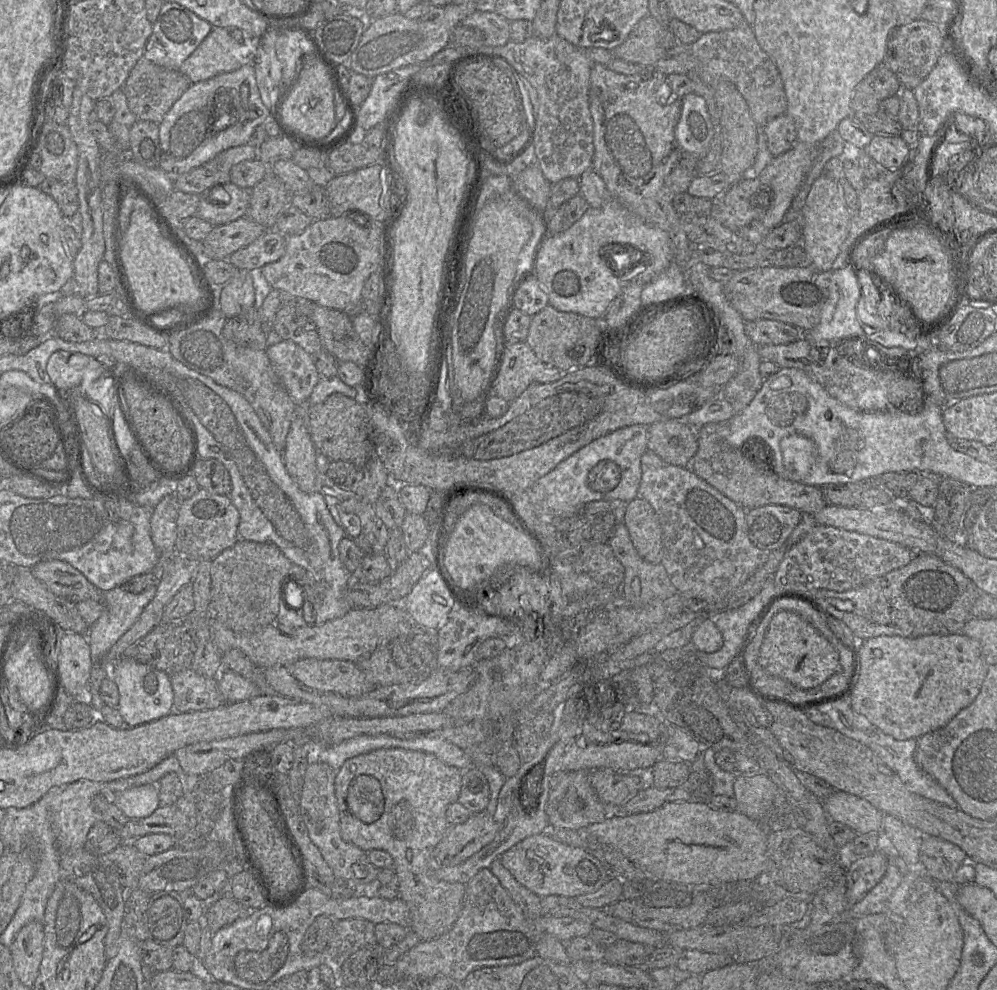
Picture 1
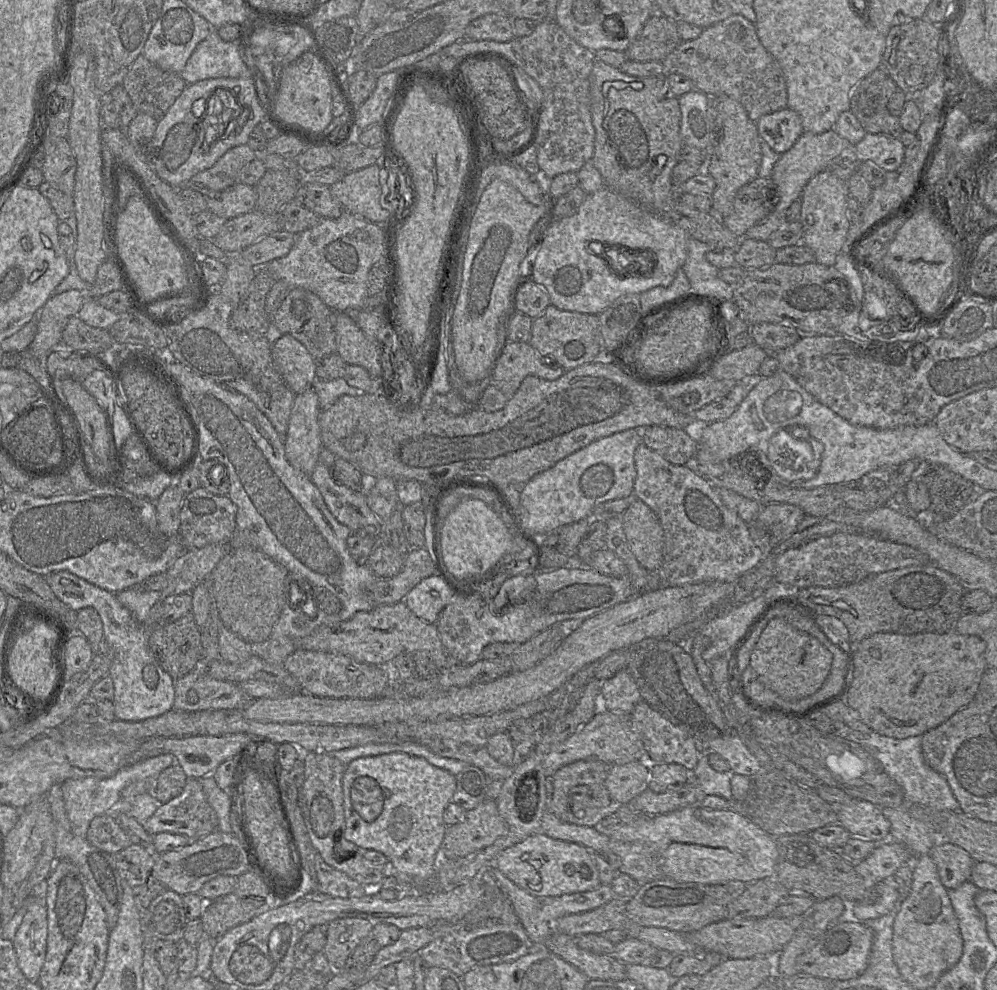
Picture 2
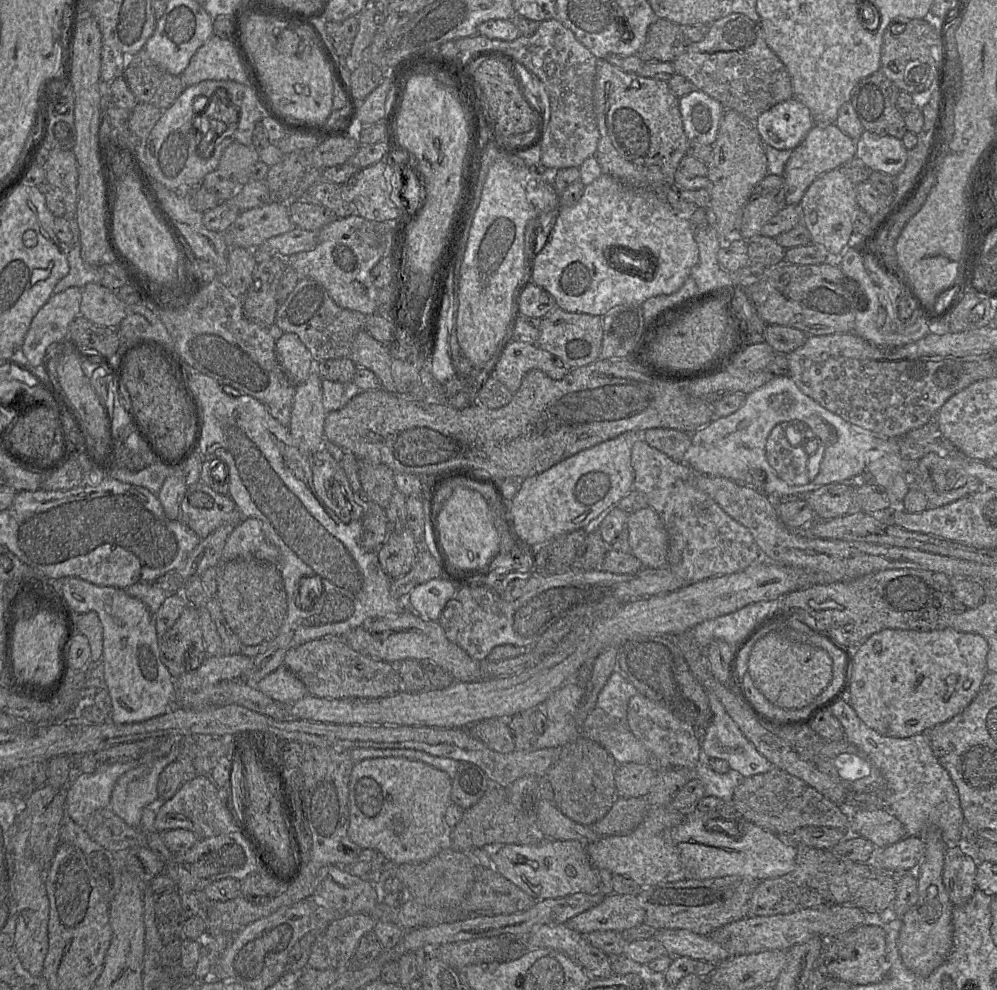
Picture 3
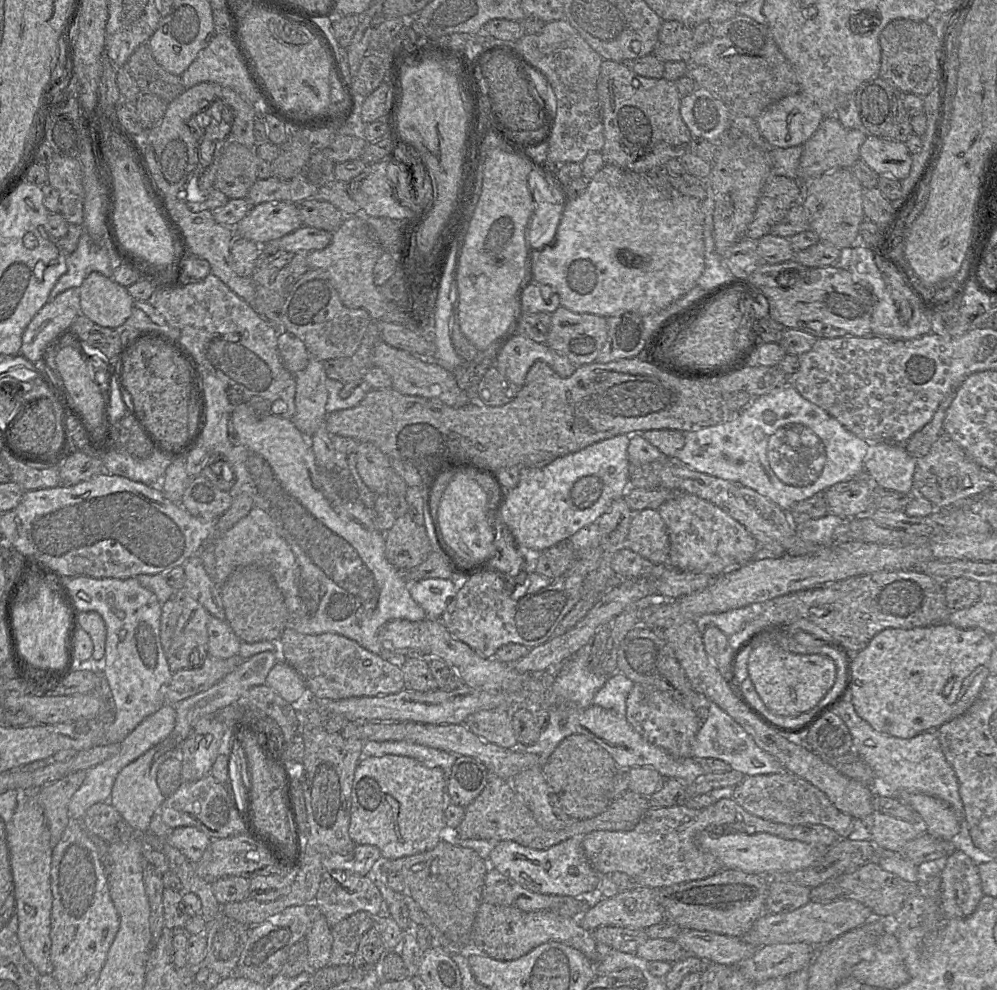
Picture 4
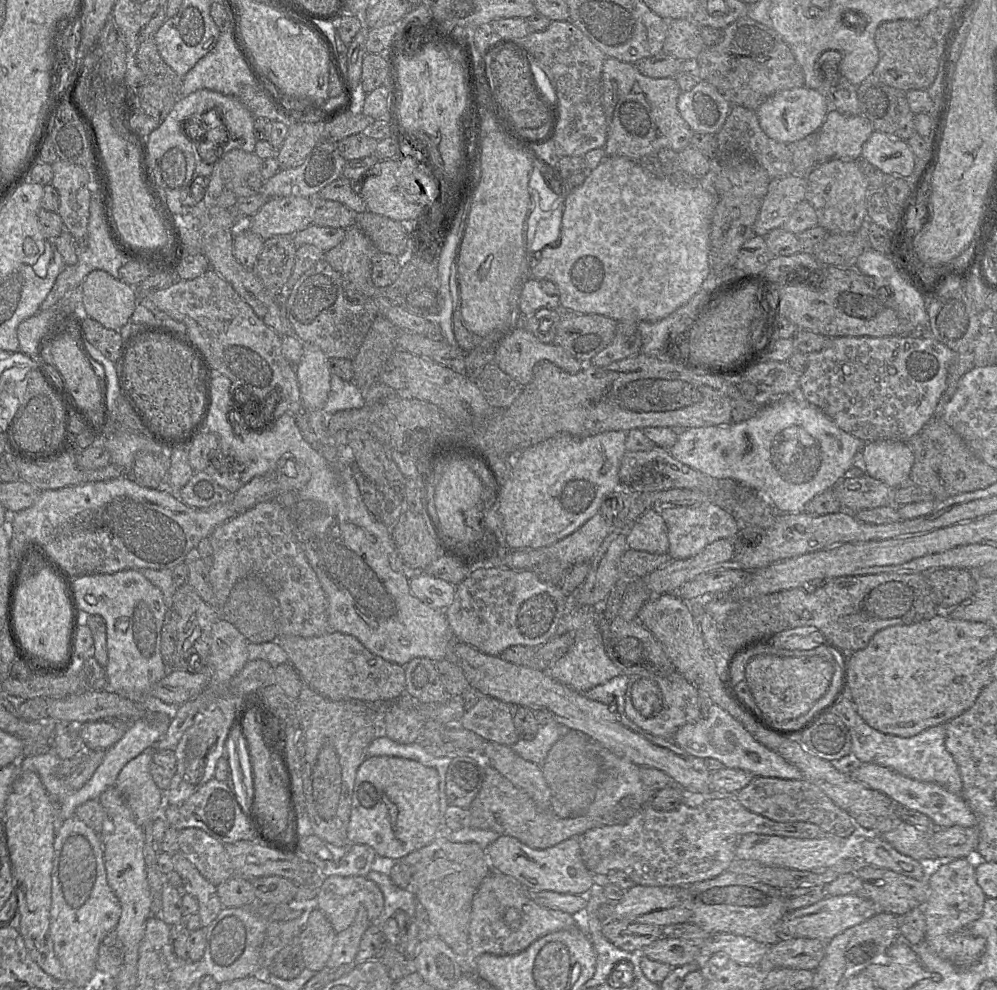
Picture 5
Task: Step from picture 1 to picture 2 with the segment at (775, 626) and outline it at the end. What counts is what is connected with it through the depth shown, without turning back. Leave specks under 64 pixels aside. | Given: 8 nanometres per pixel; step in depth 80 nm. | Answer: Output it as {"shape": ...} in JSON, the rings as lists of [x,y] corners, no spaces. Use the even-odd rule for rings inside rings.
{"shape":[[[782,617],[773,618],[754,648],[750,666],[758,679],[786,700],[814,694],[826,681],[833,662],[832,653],[815,637],[799,631]]]}

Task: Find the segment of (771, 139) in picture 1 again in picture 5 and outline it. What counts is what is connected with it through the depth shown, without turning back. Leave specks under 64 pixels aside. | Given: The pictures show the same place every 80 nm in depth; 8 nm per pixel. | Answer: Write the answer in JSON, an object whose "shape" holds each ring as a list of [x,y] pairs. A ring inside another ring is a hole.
{"shape":[[[801,86],[771,95],[758,107],[756,113],[760,127],[768,137],[778,142],[791,143],[818,131],[829,110],[830,103],[823,92]]]}

